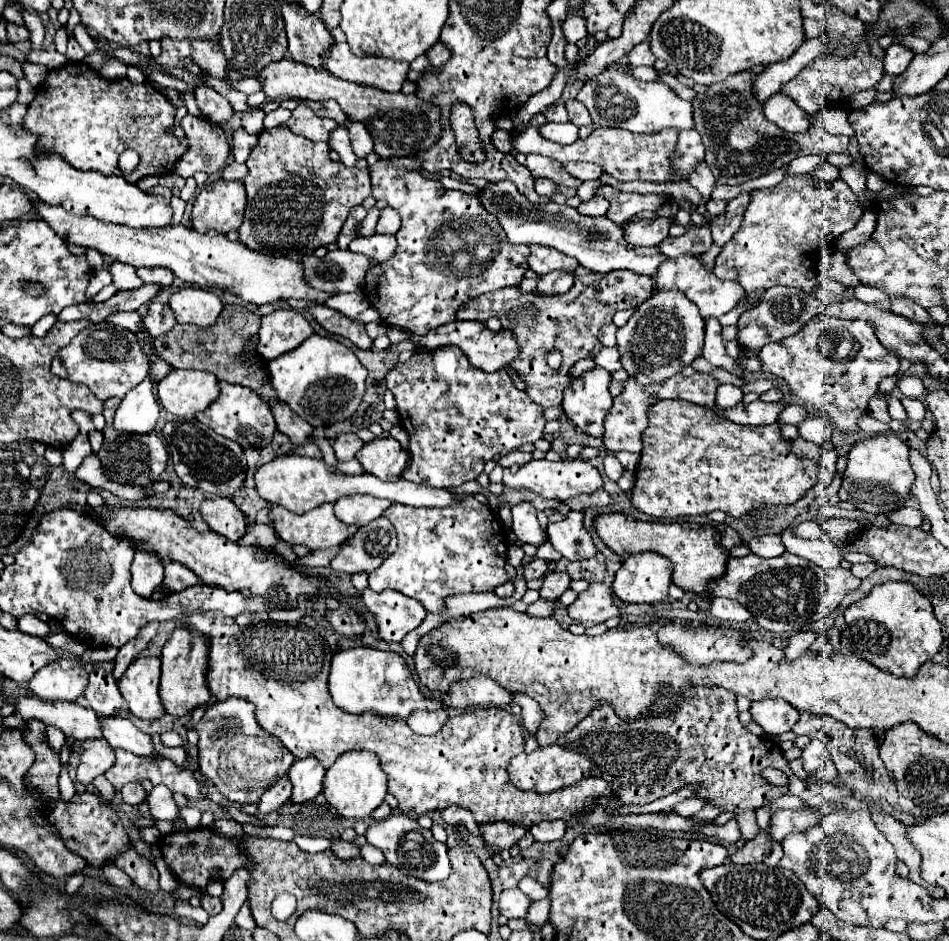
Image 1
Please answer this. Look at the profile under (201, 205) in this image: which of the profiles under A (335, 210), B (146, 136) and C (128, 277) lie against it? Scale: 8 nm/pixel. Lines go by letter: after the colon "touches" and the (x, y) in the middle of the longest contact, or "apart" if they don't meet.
A: touches (245, 204)
B: apart
C: apart

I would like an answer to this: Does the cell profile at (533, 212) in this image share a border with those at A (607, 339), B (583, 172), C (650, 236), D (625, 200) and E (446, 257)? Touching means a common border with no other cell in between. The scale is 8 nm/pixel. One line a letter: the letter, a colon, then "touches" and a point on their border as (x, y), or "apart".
A: apart
B: apart
C: touches (634, 244)
D: touches (613, 221)
E: touches (499, 224)

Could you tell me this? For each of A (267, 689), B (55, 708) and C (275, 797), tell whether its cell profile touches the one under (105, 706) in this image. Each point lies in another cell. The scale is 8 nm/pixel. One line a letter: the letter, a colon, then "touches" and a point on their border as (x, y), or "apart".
A: apart
B: touches (88, 707)
C: apart

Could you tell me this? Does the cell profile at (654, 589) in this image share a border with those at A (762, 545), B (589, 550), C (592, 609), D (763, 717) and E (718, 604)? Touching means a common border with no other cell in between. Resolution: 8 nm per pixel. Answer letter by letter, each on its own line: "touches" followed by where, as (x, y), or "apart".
A: apart
B: apart
C: touches (614, 595)
D: apart
E: apart

